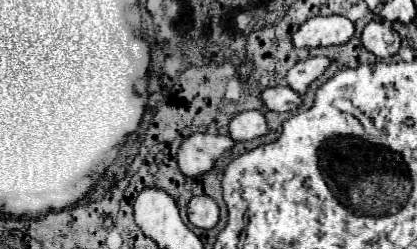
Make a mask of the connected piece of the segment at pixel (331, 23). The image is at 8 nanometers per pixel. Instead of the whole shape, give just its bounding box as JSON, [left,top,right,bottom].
[291,16,355,48]

